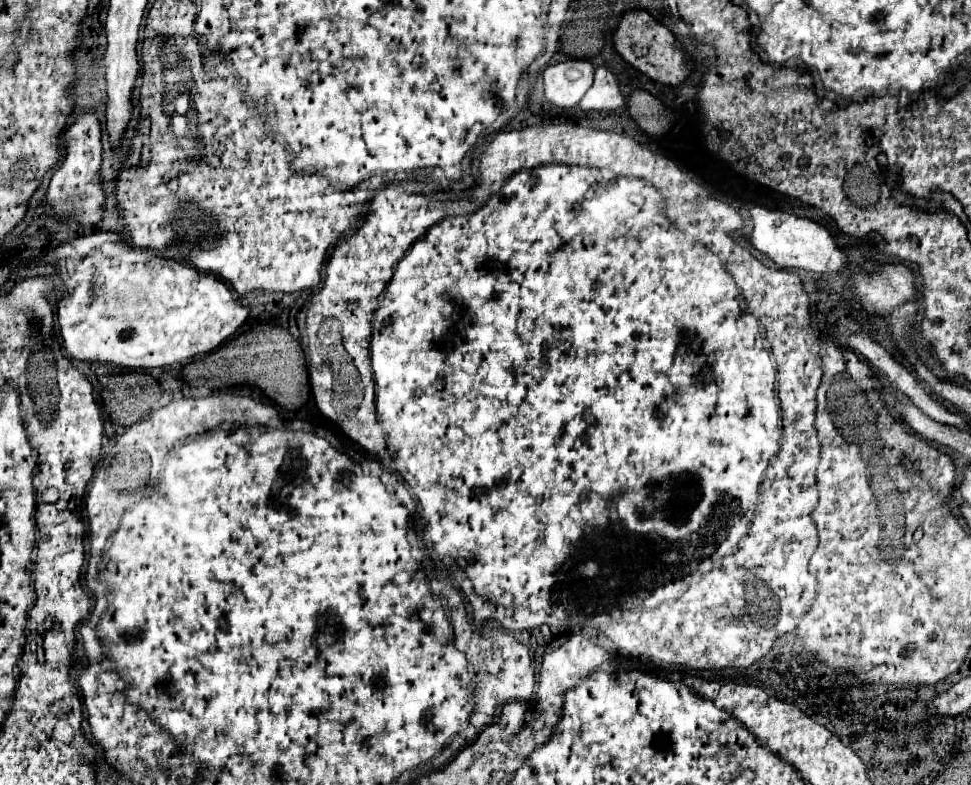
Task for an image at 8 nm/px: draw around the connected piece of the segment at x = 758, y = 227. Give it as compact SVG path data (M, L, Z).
M753 207L749 209L749 215L753 221L753 231L747 235L747 241L757 251L771 257L779 267L805 269L815 273L837 273L845 267L845 253L835 245L829 231L815 221L781 211L771 211L767 207Z

